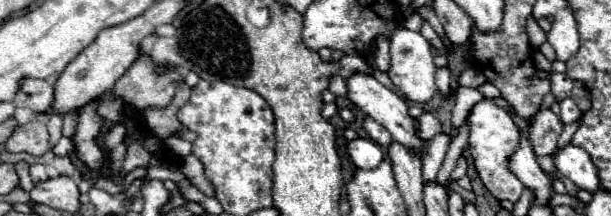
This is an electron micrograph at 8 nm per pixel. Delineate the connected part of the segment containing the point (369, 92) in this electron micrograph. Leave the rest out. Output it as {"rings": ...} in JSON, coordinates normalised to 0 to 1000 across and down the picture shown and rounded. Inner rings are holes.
{"rings":[[[589,329],[576,338],[576,347],[566,366],[566,412],[570,412],[570,431],[566,431],[570,468],[573,468],[579,495],[586,495],[596,532],[602,532],[602,542],[609,542],[615,569],[628,579],[628,588],[638,606],[638,625],[642,625],[645,653],[651,653],[651,662],[678,690],[681,708],[691,699],[694,653],[691,653],[687,634],[681,634],[681,616],[678,616],[678,551],[668,542],[668,486],[664,486],[664,468],[658,468],[645,421],[638,421],[635,403],[628,403],[625,384],[619,384],[609,347],[589,338]]]}

